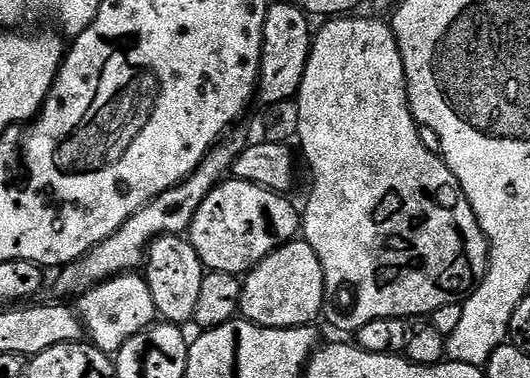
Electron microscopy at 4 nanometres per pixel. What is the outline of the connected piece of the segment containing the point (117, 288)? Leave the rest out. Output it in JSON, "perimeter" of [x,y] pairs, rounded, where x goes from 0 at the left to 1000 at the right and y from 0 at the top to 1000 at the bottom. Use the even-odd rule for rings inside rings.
{"perimeter":[[[255,720],[221,728],[185,749],[147,786],[145,823],[174,913],[204,939],[228,926],[230,910],[275,865],[291,860],[298,839],[281,754]]]}

